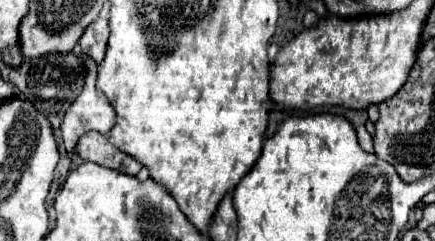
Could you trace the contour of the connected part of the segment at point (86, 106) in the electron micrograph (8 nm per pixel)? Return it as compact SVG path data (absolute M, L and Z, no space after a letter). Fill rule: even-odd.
M86 58L86 82L78 100L68 108L60 132L68 154L74 154L78 136L88 130L98 130L100 134L110 132L114 126L114 108L106 102L106 96L100 96L96 90L96 64Z

